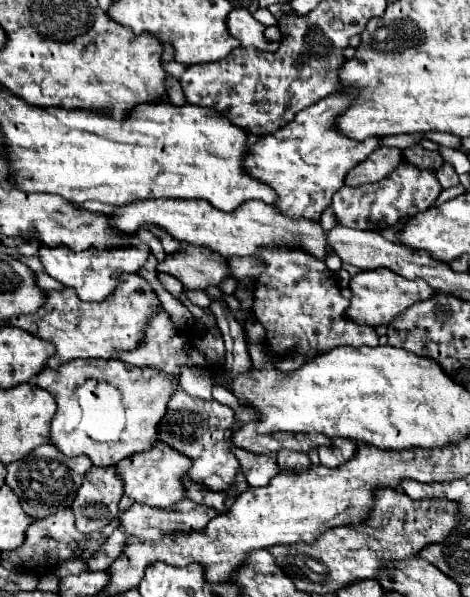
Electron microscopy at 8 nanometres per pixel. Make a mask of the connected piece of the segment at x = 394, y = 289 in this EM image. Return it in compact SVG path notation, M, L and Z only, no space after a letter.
M378 268L378 270L368 270L368 272L358 272L350 280L350 306L346 310L346 316L350 316L352 322L366 324L366 326L386 326L394 316L398 316L402 310L410 308L412 304L420 300L428 300L434 296L434 290L424 282L424 280L406 280L392 270Z

